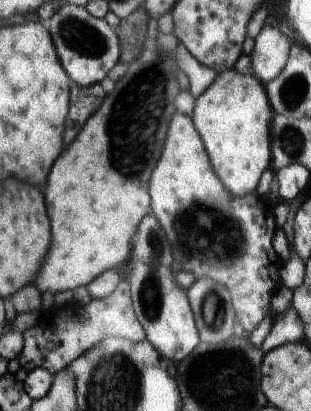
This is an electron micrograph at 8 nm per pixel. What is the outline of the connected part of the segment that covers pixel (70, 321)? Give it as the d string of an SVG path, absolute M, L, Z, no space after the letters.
M125 279L119 281L109 297L91 299L85 305L79 305L73 300L65 306L53 305L51 309L38 313L37 324L24 331L22 336L24 350L17 358L21 368L29 373L41 367L51 374L61 373L75 359L105 338L122 338L140 343L147 337L135 316L129 281Z

